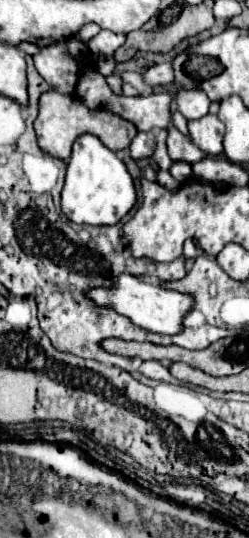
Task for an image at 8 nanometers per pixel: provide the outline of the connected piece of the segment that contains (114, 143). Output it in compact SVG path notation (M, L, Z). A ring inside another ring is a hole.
M50 89L44 95L40 95L38 117L34 119L34 129L36 129L38 147L44 153L58 157L62 161L70 159L72 143L76 141L76 137L80 137L84 133L96 135L112 151L126 149L130 145L130 141L134 139L134 135L138 133L136 127L132 123L128 123L126 119L120 119L118 115L112 115L110 111L104 111L102 107L100 109L88 109L74 95L62 95L56 89Z

